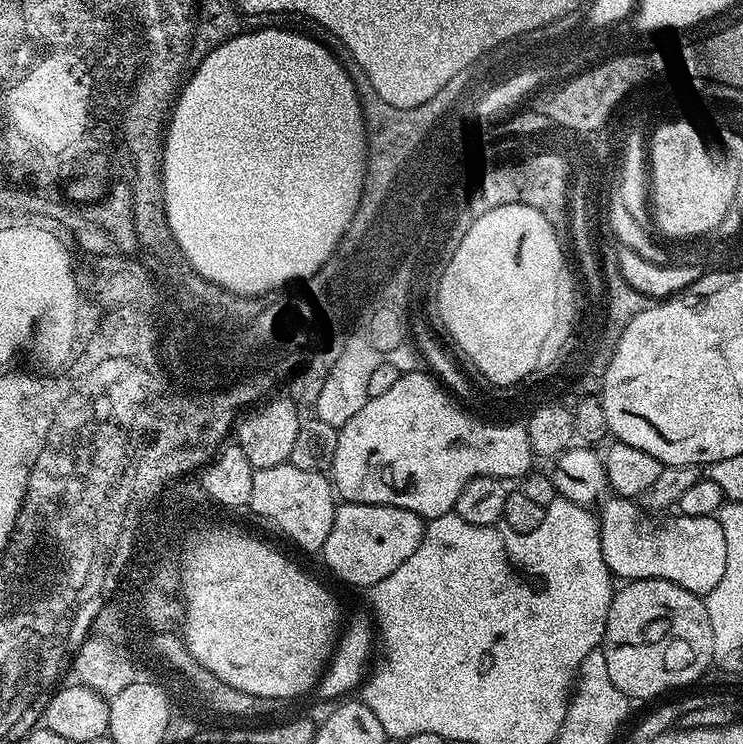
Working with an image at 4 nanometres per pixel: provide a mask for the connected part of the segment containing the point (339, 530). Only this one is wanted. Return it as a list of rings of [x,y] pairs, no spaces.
[[[341,503],[334,514],[334,526],[330,526],[330,538],[326,538],[322,549],[324,564],[338,579],[364,590],[371,589],[372,585],[382,582],[382,578],[394,574],[394,570],[418,550],[425,527],[423,516],[405,508]]]

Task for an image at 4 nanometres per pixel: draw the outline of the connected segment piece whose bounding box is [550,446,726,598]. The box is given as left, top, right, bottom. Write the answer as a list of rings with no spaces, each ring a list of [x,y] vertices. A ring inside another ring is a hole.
[[[573,446],[566,452],[555,457],[556,469],[551,469],[550,475],[557,493],[563,499],[570,500],[575,504],[596,506],[596,503],[608,495],[598,507],[598,519],[600,521],[600,541],[602,542],[602,558],[606,566],[612,571],[613,577],[621,581],[633,580],[669,580],[682,590],[690,590],[698,597],[707,596],[726,570],[726,534],[722,534],[722,526],[716,516],[706,518],[690,518],[679,514],[656,514],[640,507],[635,499],[626,496],[609,494],[608,475],[604,469],[603,459],[595,456],[593,449],[588,446]]]

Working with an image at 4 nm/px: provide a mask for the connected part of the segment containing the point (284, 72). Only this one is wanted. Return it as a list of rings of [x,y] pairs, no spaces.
[[[260,28],[249,30],[218,45],[200,65],[187,77],[175,101],[174,108],[178,113],[188,116],[188,148],[180,148],[176,152],[176,160],[170,158],[163,161],[164,178],[164,217],[167,231],[177,242],[183,241],[184,231],[191,226],[192,220],[188,216],[281,216],[284,220],[272,220],[265,226],[264,232],[268,240],[204,240],[200,244],[200,264],[198,275],[210,284],[217,284],[226,292],[234,292],[238,296],[258,296],[262,288],[272,287],[289,276],[305,276],[312,273],[312,268],[322,266],[324,256],[328,256],[328,248],[336,244],[336,236],[344,232],[344,224],[348,224],[348,216],[352,216],[352,208],[356,208],[356,196],[360,196],[358,180],[344,180],[342,174],[336,174],[334,164],[322,164],[314,158],[316,154],[316,134],[318,122],[312,122],[318,116],[318,88],[342,86],[346,88],[346,78],[350,75],[349,69],[344,69],[336,61],[336,56],[324,44],[303,36],[300,32],[287,32],[284,28]]]

